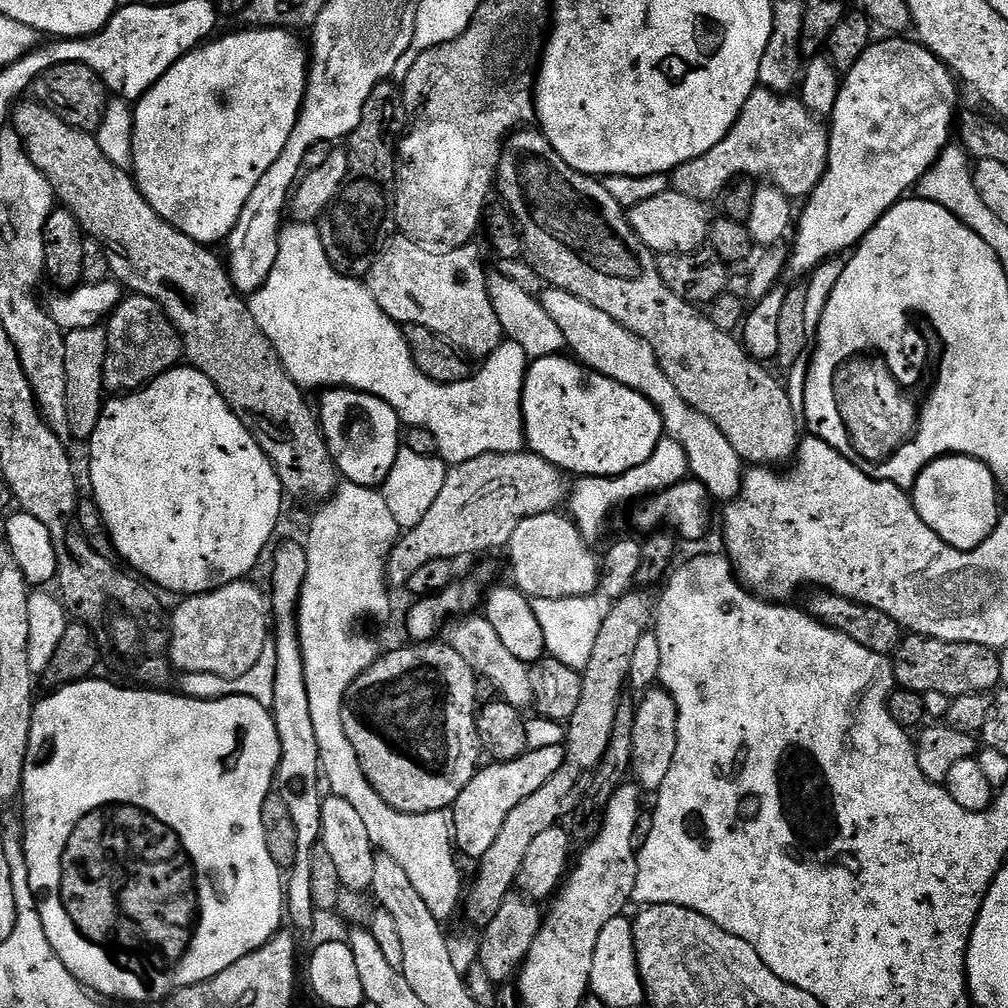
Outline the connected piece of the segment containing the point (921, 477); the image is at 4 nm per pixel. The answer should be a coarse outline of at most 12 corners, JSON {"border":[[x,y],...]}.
{"border":[[953,454],[927,464],[910,495],[951,548],[1000,525],[998,477]]}

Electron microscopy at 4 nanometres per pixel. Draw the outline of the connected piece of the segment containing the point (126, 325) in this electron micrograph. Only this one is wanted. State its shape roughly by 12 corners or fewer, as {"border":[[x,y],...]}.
{"border":[[125,295],[108,317],[104,387],[137,391],[181,363],[162,306]]}

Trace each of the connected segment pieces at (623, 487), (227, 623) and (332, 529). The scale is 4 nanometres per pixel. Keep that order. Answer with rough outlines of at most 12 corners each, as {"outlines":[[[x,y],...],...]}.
{"outlines":[[[665,436],[625,474],[587,476],[568,512],[594,544],[621,503],[680,483],[685,448]],[[247,579],[181,599],[167,657],[238,678],[270,646],[269,597]],[[341,483],[309,526],[300,645],[322,776],[441,922],[462,902],[444,812],[370,786],[342,726],[378,655],[388,555],[380,490]]]}

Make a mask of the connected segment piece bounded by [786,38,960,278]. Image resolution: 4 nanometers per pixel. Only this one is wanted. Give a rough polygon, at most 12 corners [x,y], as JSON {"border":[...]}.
{"border":[[915,39],[843,77],[786,268],[855,249],[948,147],[957,77]]}

